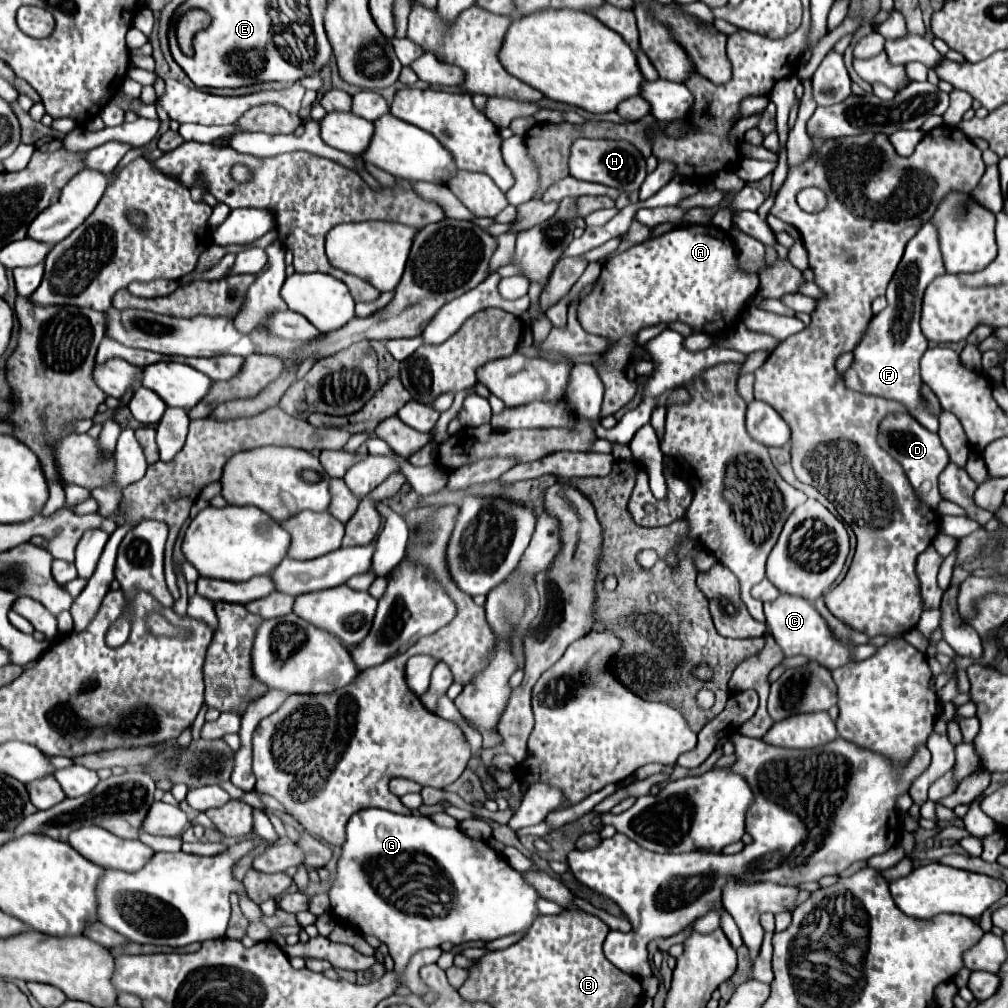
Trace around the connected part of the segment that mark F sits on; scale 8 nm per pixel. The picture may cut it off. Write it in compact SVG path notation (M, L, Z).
M928 221L908 241L906 253L888 285L888 305L882 309L882 315L872 317L868 329L862 335L862 341L852 351L852 365L842 373L844 385L856 389L858 393L904 403L914 419L928 431L938 431L938 415L930 415L926 411L920 395L920 357L928 349L928 341L920 331L920 307L928 283L942 273L946 273L946 269L942 265L938 233Z

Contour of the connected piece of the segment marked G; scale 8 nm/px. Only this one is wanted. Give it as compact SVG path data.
M362 809L350 817L338 873L330 889L332 915L340 923L376 935L386 943L398 975L404 973L408 959L420 949L440 947L444 941L460 945L528 931L536 919L536 901L538 893L484 841L470 839L458 827L438 827L424 815L398 815L382 809Z

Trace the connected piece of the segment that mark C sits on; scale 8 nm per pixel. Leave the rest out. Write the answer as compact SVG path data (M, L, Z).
M780 595L778 599L774 599L770 603L764 603L764 613L766 613L768 631L774 635L776 643L780 645L780 649L784 651L786 657L806 655L806 657L822 663L830 671L850 663L850 651L854 647L840 645L832 637L826 621L818 615L818 611L814 609L814 605L810 601L806 601L802 597L796 597L796 595Z

